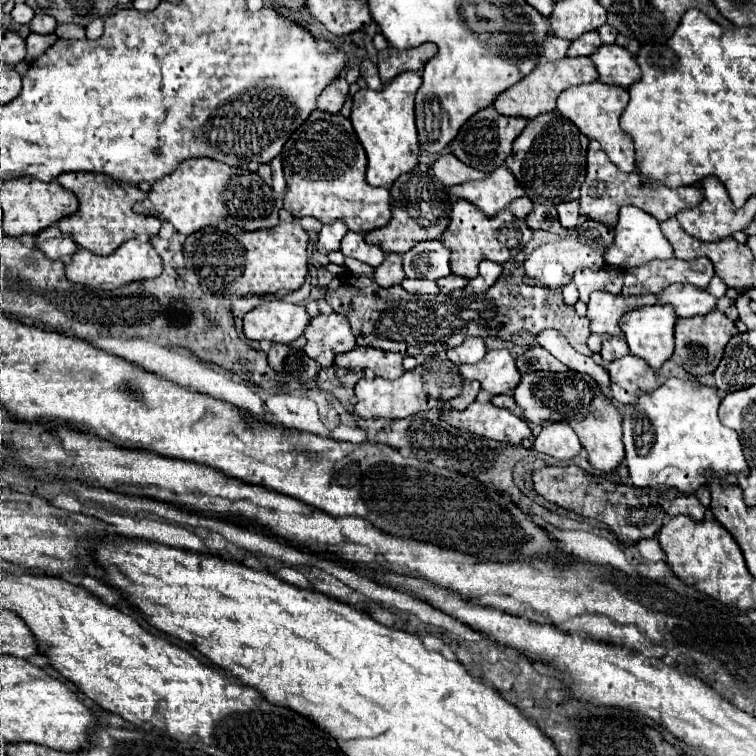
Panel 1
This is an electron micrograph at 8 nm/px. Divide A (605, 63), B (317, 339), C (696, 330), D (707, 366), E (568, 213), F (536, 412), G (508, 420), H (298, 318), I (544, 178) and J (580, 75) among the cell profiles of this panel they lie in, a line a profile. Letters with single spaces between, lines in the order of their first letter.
A
B
C D
E
F
G
H
I
J

